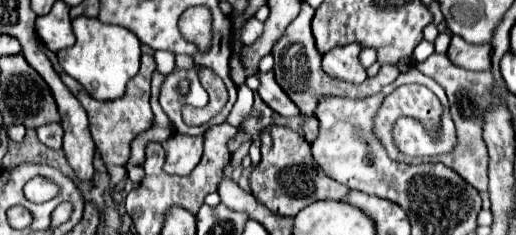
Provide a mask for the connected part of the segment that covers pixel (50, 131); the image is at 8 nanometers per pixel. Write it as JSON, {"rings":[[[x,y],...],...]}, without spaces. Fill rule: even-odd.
{"rings":[[[57,122],[51,124],[43,124],[37,128],[37,136],[39,140],[49,146],[49,148],[61,148],[61,140],[63,140],[63,128]]]}

